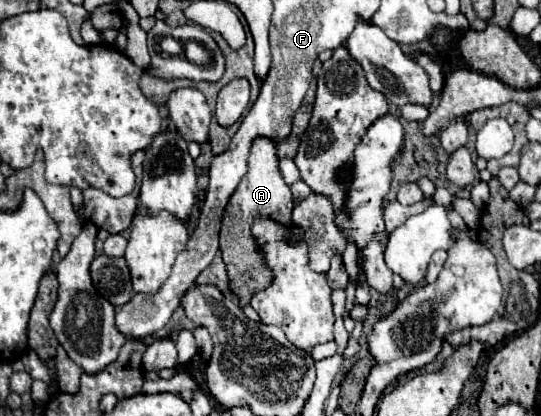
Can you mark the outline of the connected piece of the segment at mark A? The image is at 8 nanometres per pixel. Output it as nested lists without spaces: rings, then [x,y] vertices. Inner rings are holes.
[[[259,139],[255,141],[249,157],[249,171],[241,179],[237,191],[229,199],[225,213],[223,213],[223,223],[221,223],[221,253],[223,261],[227,265],[227,275],[229,275],[229,289],[233,289],[233,295],[239,299],[239,303],[245,307],[249,305],[251,297],[263,289],[267,289],[273,281],[273,273],[267,267],[267,261],[257,247],[257,241],[251,233],[251,225],[255,223],[257,217],[269,217],[285,227],[291,225],[291,211],[293,211],[293,199],[291,199],[291,189],[285,185],[279,167],[277,167],[277,147],[269,139]]]

